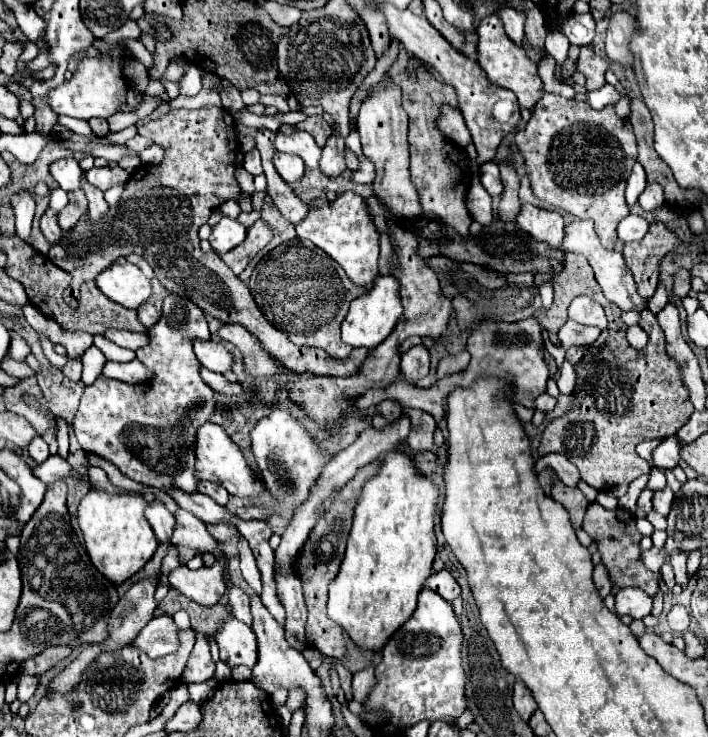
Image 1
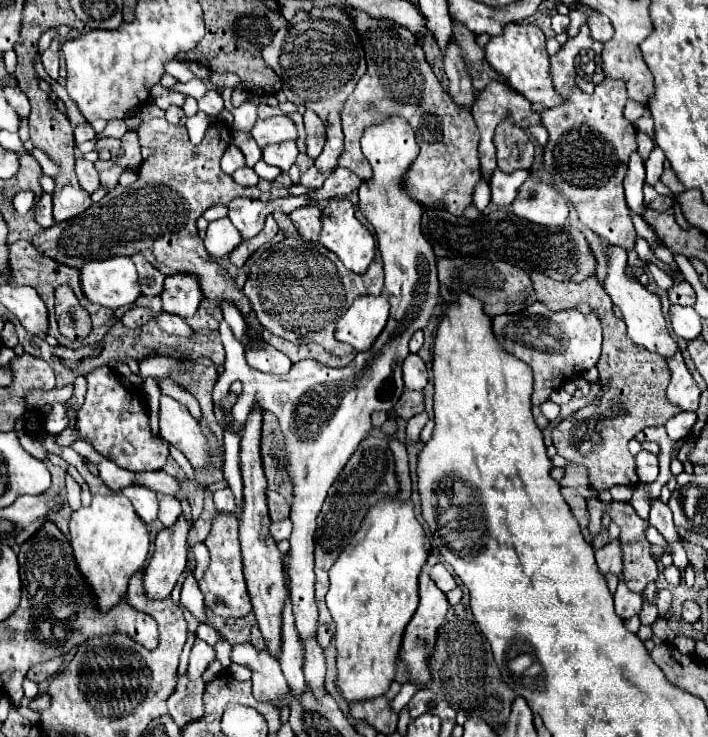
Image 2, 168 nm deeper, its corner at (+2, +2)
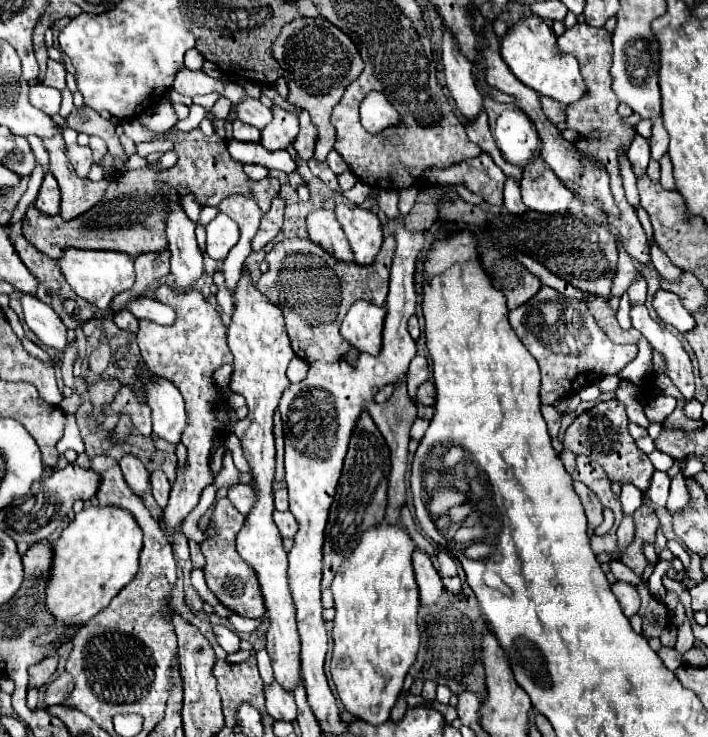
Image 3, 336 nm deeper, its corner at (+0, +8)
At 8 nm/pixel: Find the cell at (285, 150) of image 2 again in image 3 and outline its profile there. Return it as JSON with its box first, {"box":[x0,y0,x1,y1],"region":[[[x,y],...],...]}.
{"box":[260,106,298,150],"region":[[[272,106],[272,122],[262,130],[260,144],[268,150],[284,150],[298,134],[298,118],[294,112],[288,112],[280,106]]]}

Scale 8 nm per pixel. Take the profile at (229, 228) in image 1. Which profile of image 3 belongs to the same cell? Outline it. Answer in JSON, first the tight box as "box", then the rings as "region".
{"box":[206,214,238,260],"region":[[[218,214],[208,226],[206,226],[206,254],[214,260],[224,260],[230,248],[238,242],[238,226],[234,220],[226,218],[224,214]]]}

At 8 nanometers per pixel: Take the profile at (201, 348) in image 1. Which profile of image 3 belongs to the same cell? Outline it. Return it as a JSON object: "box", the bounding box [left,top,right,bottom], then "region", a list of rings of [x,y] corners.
{"box":[124,296,174,324],"region":[[[140,296],[140,298],[134,298],[130,300],[124,310],[132,312],[136,318],[140,320],[152,320],[152,322],[158,322],[158,324],[170,324],[174,322],[174,314],[168,306],[152,300],[152,298],[146,298],[146,296]]]}

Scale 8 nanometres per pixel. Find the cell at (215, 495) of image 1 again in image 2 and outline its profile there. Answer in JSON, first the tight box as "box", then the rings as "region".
{"box":[214,488,236,512],"region":[[[230,488],[214,492],[214,504],[220,512],[234,512],[236,510],[236,502],[234,502],[234,496],[232,496]]]}

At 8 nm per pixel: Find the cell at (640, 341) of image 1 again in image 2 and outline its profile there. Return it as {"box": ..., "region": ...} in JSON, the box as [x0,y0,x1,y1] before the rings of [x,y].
{"box":[602,244,678,356],"region":[[[606,244],[602,248],[602,254],[608,262],[608,274],[604,278],[604,290],[606,294],[610,296],[612,304],[618,306],[624,314],[624,322],[628,326],[628,338],[638,344],[638,346],[644,346],[646,350],[652,350],[652,352],[658,352],[662,356],[670,356],[678,350],[678,344],[674,342],[674,338],[668,334],[668,328],[666,328],[666,322],[664,322],[664,316],[662,316],[662,304],[660,304],[660,296],[646,290],[638,280],[634,282],[634,278],[630,274],[626,274],[626,250],[618,248],[618,246],[612,246],[612,244]]]}

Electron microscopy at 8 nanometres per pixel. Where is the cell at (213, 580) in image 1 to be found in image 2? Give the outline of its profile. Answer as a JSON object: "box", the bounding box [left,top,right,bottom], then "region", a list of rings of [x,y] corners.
{"box":[198,514,250,618],"region":[[[218,514],[212,520],[212,532],[204,540],[204,544],[210,550],[210,566],[200,578],[198,586],[204,594],[204,604],[208,610],[212,610],[218,616],[224,618],[240,618],[246,616],[250,606],[250,596],[246,590],[244,574],[242,574],[242,554],[240,554],[240,542],[238,542],[238,520],[232,514]]]}

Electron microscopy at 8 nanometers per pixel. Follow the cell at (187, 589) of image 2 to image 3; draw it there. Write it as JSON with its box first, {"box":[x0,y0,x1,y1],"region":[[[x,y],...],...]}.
{"box":[214,626,240,654],"region":[[[214,626],[214,632],[216,632],[216,638],[220,642],[220,646],[228,652],[228,654],[234,654],[240,650],[240,636],[224,626]]]}

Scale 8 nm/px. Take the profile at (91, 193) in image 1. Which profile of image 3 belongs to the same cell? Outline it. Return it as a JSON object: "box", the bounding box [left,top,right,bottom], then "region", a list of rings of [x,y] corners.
{"box":[66,144,92,178],"region":[[[78,144],[66,146],[66,156],[68,156],[70,164],[74,166],[76,174],[80,178],[86,178],[88,172],[90,172],[90,166],[92,166],[92,150],[90,150],[90,146],[78,146]]]}

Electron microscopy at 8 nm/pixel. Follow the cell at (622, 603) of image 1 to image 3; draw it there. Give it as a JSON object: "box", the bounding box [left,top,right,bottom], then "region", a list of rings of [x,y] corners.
{"box":[612,582,640,618],"region":[[[616,582],[612,586],[612,592],[618,598],[626,618],[630,618],[630,616],[634,616],[638,612],[638,608],[640,608],[640,594],[638,594],[636,586],[626,584],[626,582]]]}

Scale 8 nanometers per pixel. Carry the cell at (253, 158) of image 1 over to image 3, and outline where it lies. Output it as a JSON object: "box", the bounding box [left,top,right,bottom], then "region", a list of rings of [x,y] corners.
{"box":[234,120,260,142],"region":[[[234,120],[234,138],[244,140],[244,142],[258,142],[260,140],[260,130],[254,126],[246,126],[244,122]]]}

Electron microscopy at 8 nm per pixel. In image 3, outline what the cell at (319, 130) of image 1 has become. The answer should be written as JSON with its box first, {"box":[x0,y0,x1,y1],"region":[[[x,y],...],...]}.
{"box":[292,110,316,160],"region":[[[302,110],[298,114],[298,118],[300,118],[300,132],[298,132],[296,140],[292,142],[292,146],[296,148],[296,152],[302,160],[310,160],[314,154],[316,130],[314,130],[314,124],[310,122],[310,114],[306,114],[306,110]]]}

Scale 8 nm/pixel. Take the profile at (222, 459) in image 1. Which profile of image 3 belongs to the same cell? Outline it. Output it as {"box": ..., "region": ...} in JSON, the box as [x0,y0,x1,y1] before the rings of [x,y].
{"box":[136,368,186,442],"region":[[[142,368],[136,376],[144,388],[146,404],[152,410],[152,432],[168,442],[180,442],[180,434],[186,426],[182,394],[168,378],[156,376],[150,370]]]}

